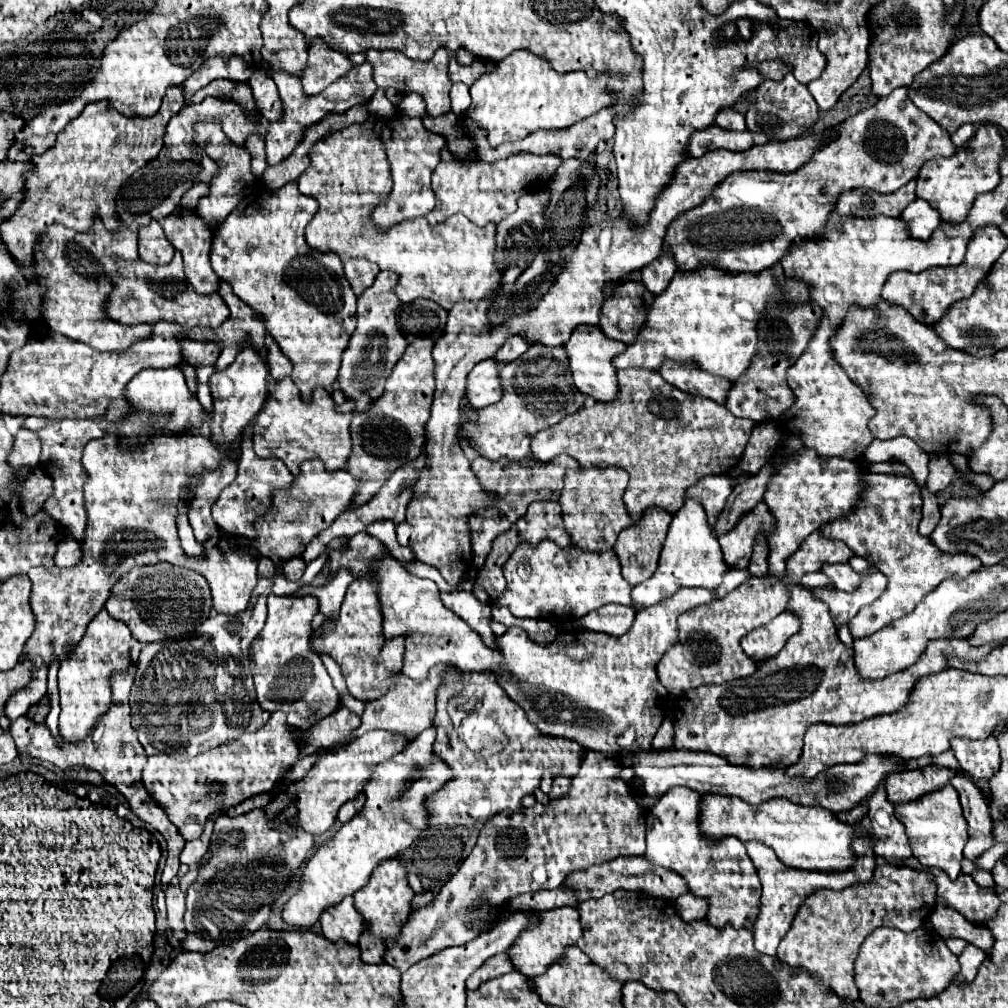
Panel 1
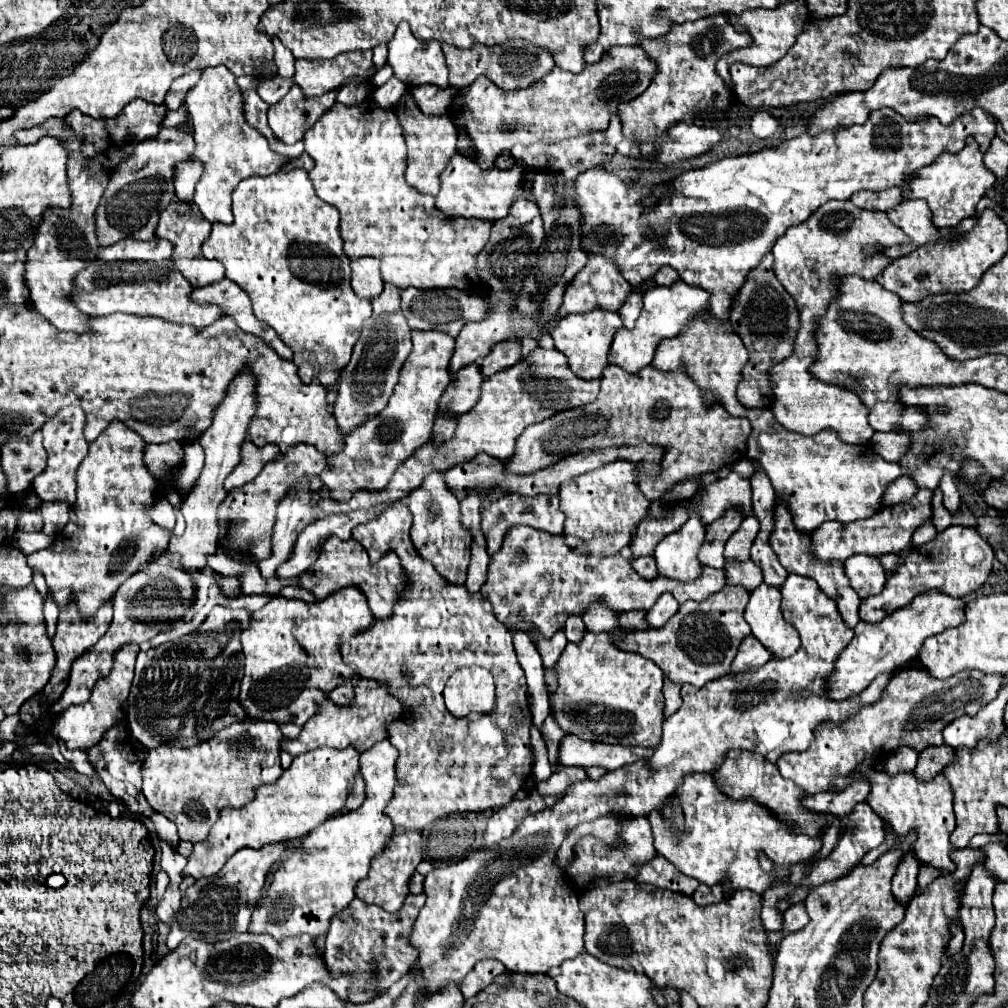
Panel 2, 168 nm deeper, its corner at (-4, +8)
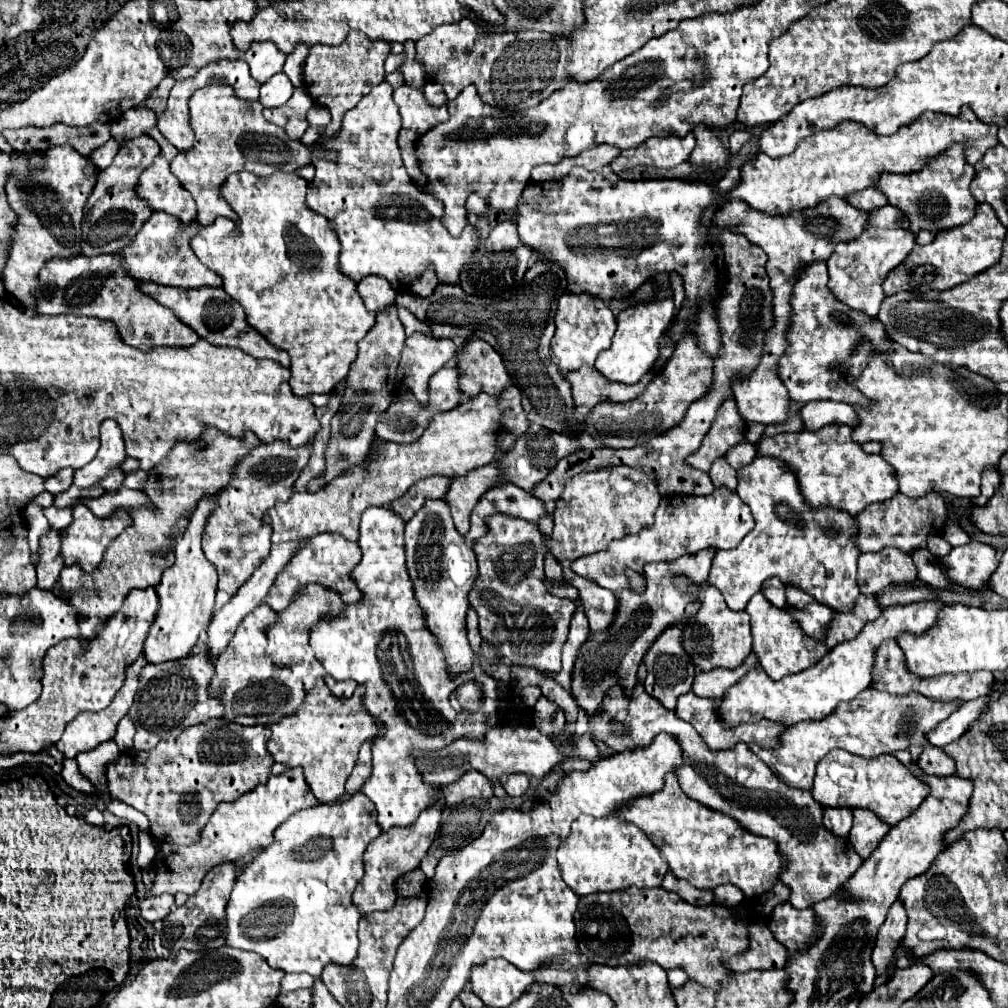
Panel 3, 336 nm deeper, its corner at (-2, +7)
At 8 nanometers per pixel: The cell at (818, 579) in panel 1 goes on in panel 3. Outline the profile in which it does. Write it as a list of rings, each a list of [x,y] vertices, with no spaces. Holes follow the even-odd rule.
[[[757,456],[753,464],[737,472],[737,480],[737,494],[751,508],[755,528],[737,548],[715,554],[707,584],[715,586],[735,612],[745,610],[751,596],[773,576],[785,586],[801,588],[823,606],[837,612],[851,612],[859,596],[857,558],[861,554],[855,544],[855,518],[837,508],[809,508],[793,468],[773,456]]]

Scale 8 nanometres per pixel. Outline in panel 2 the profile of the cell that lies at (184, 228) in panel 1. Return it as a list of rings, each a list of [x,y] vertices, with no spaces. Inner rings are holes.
[[[175,199],[175,203],[171,203],[165,211],[161,211],[161,219],[157,225],[157,237],[167,239],[175,245],[175,253],[173,253],[175,267],[185,275],[185,279],[189,279],[189,283],[193,287],[205,287],[205,285],[211,285],[215,281],[221,281],[225,277],[225,269],[221,267],[221,263],[209,261],[201,253],[201,243],[209,237],[211,223],[205,217],[197,215],[191,205],[181,205],[181,203],[183,201]]]

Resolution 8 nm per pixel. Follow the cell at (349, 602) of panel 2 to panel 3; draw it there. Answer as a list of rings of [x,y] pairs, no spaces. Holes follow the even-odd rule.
[[[309,584],[309,586],[299,588],[295,592],[295,598],[291,600],[291,604],[283,612],[277,614],[279,616],[277,624],[267,628],[267,640],[269,640],[267,656],[275,664],[275,668],[291,668],[293,672],[299,672],[305,680],[321,674],[323,668],[315,660],[311,646],[309,646],[309,630],[325,612],[339,612],[341,606],[343,606],[343,602],[339,600],[339,596],[335,596],[335,592],[331,592],[331,590],[321,588],[319,584]]]

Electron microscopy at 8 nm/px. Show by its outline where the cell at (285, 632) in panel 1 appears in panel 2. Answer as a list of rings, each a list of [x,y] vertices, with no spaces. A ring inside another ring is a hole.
[[[273,595],[263,609],[253,613],[249,629],[241,633],[241,647],[245,653],[241,703],[245,703],[245,709],[253,715],[253,719],[305,725],[319,711],[319,705],[327,693],[309,685],[309,679],[317,667],[311,655],[305,653],[295,639],[297,621],[303,619],[307,611],[307,601]]]

